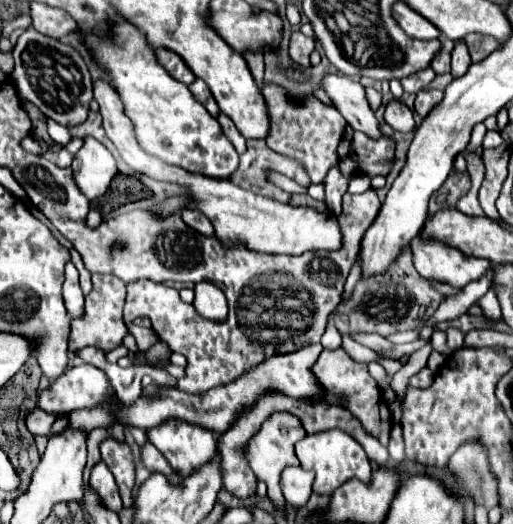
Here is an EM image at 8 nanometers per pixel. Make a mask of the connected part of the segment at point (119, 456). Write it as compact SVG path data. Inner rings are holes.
M108 438L100 444L100 452L102 452L102 462L114 474L114 480L120 488L124 508L130 508L134 502L132 488L136 484L136 464L134 464L134 456L132 456L130 446L126 442L118 442L118 440Z

